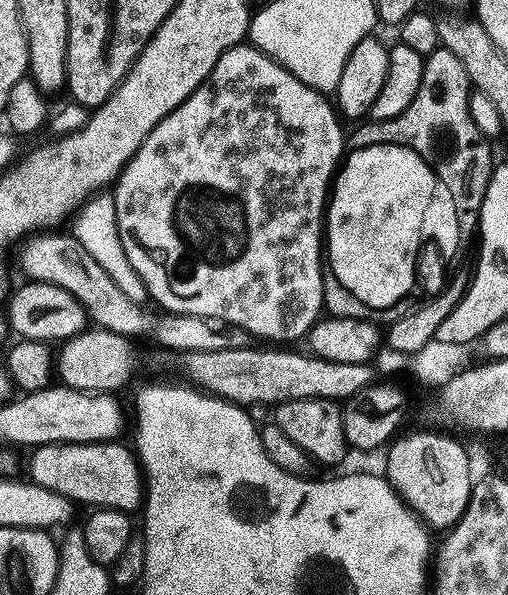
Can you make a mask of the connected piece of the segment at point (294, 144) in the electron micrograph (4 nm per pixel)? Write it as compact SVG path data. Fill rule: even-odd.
M239 46L225 52L221 58L219 58L218 65L212 70L212 74L209 78L206 79L206 81L203 82L203 84L199 86L199 88L197 88L174 113L168 118L164 118L164 122L160 122L160 126L156 126L156 130L152 130L150 137L142 143L140 150L136 154L136 158L132 158L132 162L126 165L125 170L123 170L121 176L118 177L112 195L116 202L116 218L118 219L118 229L120 230L120 242L124 242L124 254L128 254L128 262L132 262L132 270L136 270L136 274L140 274L140 278L144 282L144 286L150 295L150 300L153 301L153 303L158 303L159 306L162 307L161 311L163 313L173 314L175 316L195 316L201 320L217 322L222 326L239 328L242 331L246 331L255 341L269 342L274 346L290 346L293 345L290 344L293 340L305 341L307 337L309 337L315 325L318 324L326 307L325 278L323 276L324 221L328 216L328 197L331 195L332 185L336 180L334 171L336 173L339 171L340 165L344 159L344 153L348 148L347 133L342 133L343 121L340 119L335 105L331 103L331 101L330 105L326 100L329 99L327 99L323 93L316 91L314 88L309 88L304 82L300 82L300 78L296 78L292 75L283 64L277 64L271 56L265 56L259 48L253 46Z

